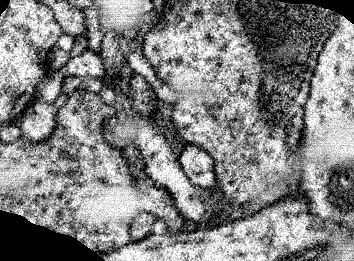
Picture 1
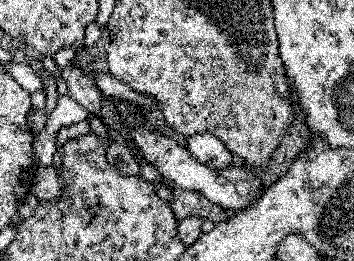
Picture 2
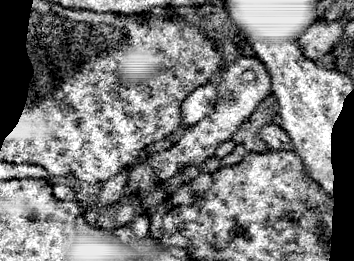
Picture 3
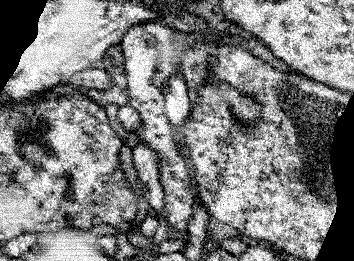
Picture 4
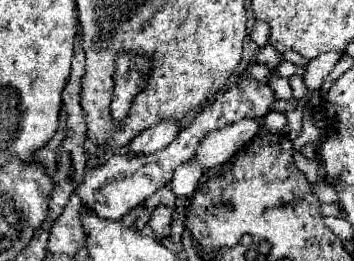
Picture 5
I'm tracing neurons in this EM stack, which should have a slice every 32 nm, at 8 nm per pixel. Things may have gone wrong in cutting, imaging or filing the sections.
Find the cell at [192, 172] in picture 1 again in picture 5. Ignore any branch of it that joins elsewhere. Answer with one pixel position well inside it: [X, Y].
[157, 138]

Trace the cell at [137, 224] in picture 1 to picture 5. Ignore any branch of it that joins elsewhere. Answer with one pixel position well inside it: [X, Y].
[160, 222]

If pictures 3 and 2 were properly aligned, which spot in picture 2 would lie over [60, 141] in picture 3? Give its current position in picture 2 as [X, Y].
[141, 19]

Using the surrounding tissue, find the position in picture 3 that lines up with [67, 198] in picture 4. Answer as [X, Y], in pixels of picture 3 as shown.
[228, 249]

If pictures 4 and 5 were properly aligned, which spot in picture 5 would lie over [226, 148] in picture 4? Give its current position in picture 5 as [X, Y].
[174, 79]

